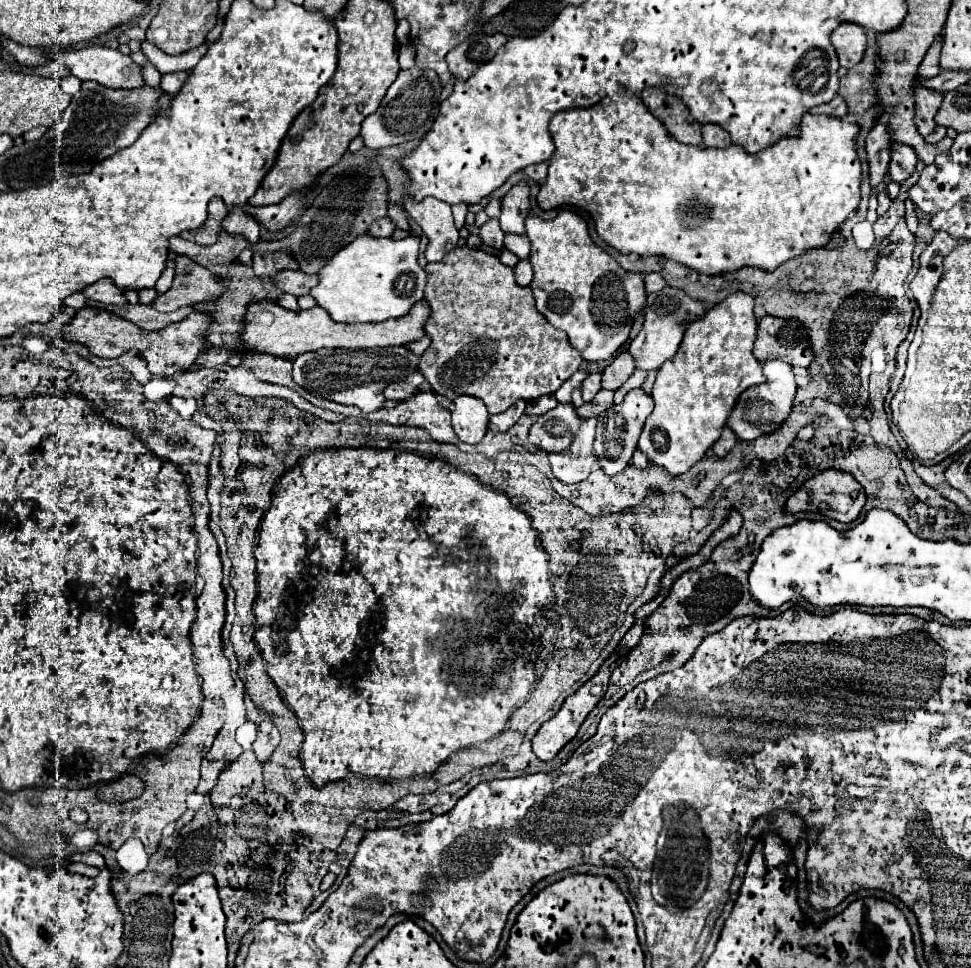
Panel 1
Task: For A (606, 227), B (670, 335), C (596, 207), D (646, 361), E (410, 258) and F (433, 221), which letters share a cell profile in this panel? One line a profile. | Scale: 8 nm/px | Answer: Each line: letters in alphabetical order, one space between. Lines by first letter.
A C
B D
E
F

